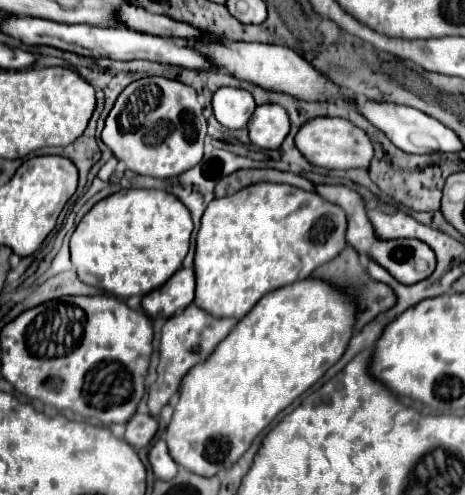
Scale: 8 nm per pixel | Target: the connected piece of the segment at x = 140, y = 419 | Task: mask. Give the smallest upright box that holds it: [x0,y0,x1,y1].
[124,414,158,448]

